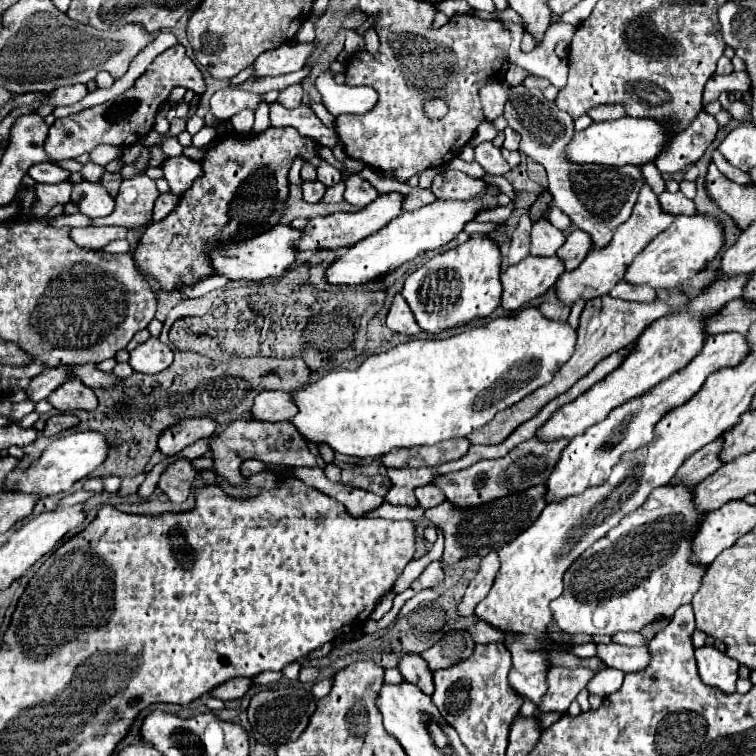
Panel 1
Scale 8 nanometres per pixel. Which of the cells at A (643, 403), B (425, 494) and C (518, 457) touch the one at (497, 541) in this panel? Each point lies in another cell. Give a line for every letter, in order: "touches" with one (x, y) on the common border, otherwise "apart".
A: touches (546, 493)
B: touches (435, 505)
C: touches (494, 498)

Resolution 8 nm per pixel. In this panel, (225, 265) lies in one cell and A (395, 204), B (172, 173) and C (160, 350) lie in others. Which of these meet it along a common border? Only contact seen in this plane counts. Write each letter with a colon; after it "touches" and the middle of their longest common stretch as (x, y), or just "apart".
A: touches (298, 240)
B: apart
C: apart

